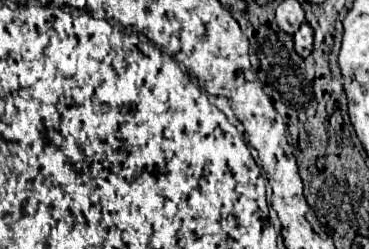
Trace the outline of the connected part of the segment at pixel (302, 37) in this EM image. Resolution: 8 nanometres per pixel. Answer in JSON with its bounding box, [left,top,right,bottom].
[294,23,314,57]

